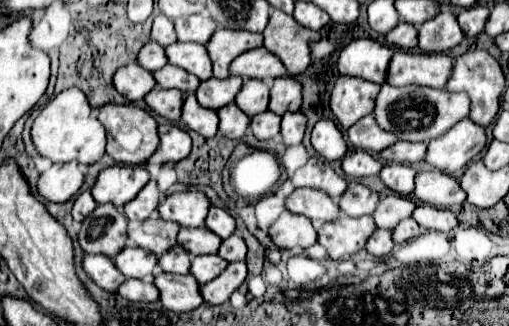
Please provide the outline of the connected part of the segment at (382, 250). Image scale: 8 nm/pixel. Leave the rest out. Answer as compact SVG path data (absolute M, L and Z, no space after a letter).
M377 228L373 232L373 236L367 242L367 252L373 256L387 256L393 248L393 240L391 240L391 230L381 230Z

